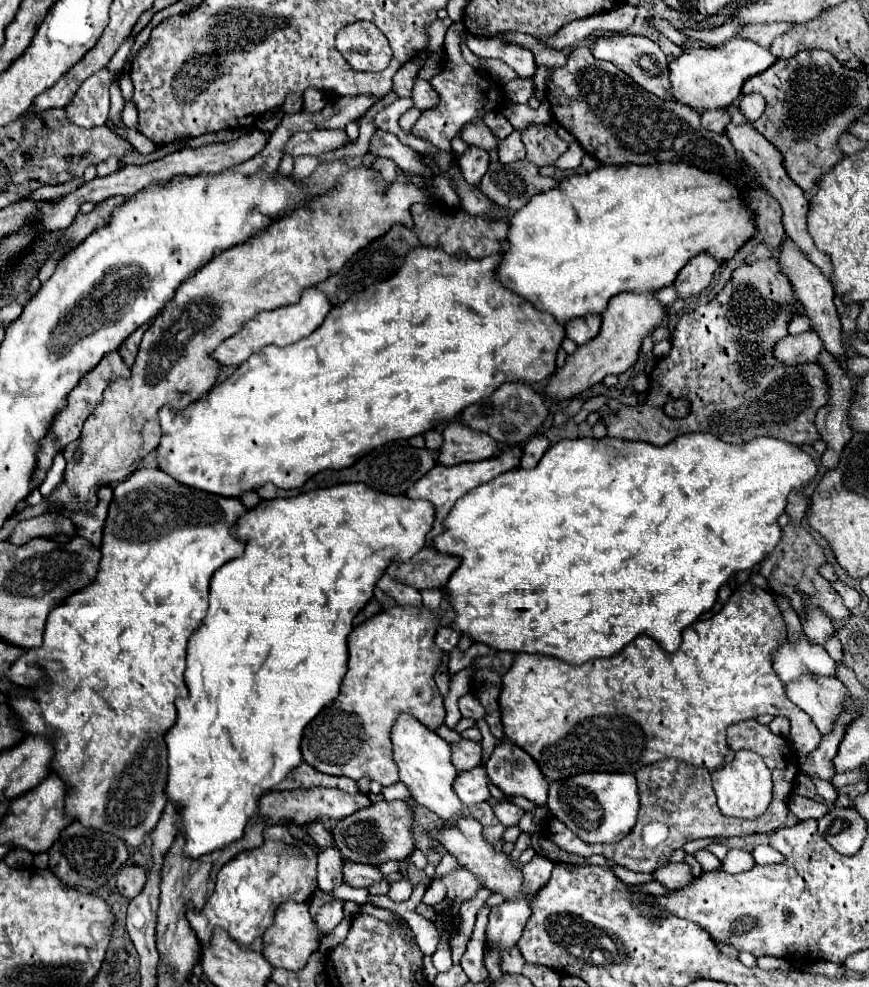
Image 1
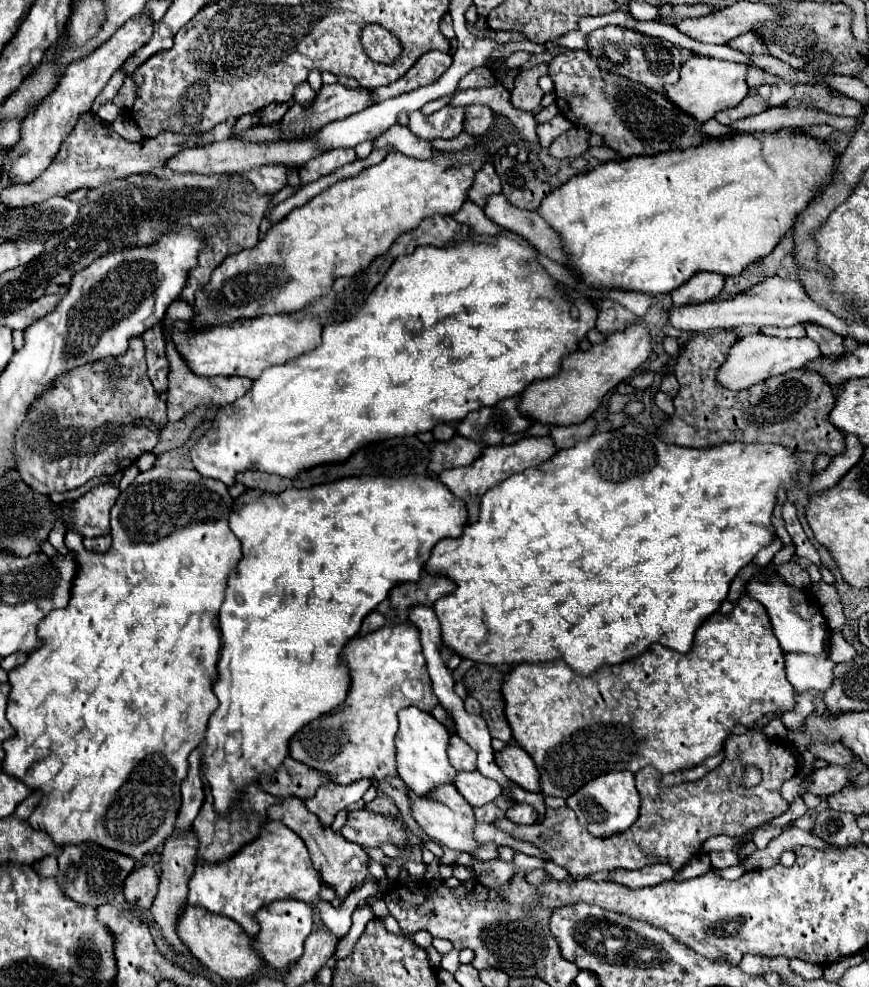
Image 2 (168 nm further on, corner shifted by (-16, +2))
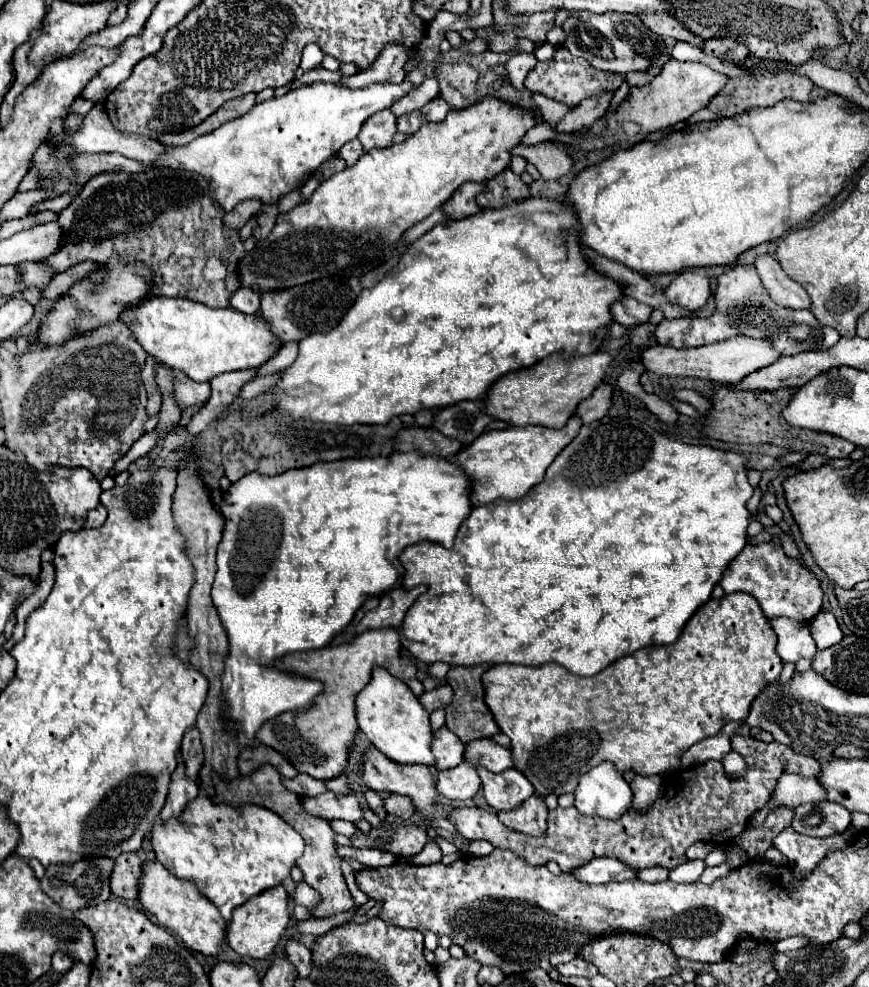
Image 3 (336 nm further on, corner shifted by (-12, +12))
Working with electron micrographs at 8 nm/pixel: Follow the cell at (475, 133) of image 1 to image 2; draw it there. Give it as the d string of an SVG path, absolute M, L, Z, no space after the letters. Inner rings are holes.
M472 104L466 108L466 122L464 130L472 136L484 136L494 124L494 112L488 106Z

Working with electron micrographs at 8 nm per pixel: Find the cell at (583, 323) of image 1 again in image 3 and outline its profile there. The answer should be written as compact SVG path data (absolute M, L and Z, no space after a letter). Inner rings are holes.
M626 296L624 300L616 302L612 306L612 316L618 324L626 326L626 328L634 328L634 326L640 326L640 324L646 324L648 318L650 318L650 312L652 312L652 306L648 304L640 304L638 300Z

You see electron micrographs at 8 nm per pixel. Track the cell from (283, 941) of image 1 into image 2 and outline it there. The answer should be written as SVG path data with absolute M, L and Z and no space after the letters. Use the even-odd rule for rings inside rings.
M276 900L256 912L256 920L260 922L260 932L256 936L254 948L260 952L264 962L278 970L288 970L292 964L300 960L304 954L304 942L308 934L314 930L316 908L308 902L300 900Z

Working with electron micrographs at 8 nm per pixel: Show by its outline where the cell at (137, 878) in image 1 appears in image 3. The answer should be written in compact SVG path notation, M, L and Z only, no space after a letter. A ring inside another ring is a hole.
M120 854L114 860L110 890L114 896L132 900L138 896L138 876L142 872L142 860L136 854Z

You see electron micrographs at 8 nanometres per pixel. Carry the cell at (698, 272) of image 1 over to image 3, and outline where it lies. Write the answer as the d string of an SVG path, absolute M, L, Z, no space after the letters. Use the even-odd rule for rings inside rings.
M690 268L682 272L666 290L664 296L670 304L676 304L684 310L696 312L710 298L710 282L704 268Z

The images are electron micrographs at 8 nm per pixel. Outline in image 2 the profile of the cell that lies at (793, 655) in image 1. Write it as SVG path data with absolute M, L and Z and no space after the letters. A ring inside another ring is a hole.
M778 574L772 576L770 582L758 582L758 580L750 580L746 586L746 594L756 598L758 602L764 604L764 608L770 614L772 626L774 626L774 636L778 638L780 646L784 652L790 654L814 654L814 656L822 656L826 654L826 642L828 642L828 624L826 618L822 616L820 608L814 606L814 602L810 602L806 592L800 592L792 586L786 586Z

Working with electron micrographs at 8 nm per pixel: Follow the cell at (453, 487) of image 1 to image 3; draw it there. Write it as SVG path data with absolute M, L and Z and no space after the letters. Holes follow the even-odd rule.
M574 414L568 420L568 424L560 430L544 426L524 426L524 428L510 426L506 430L492 430L488 434L480 434L470 446L460 450L456 456L456 462L472 478L474 506L494 502L498 496L506 500L518 500L526 496L526 492L544 478L544 472L554 462L554 458L574 440L580 426L582 426L580 418Z

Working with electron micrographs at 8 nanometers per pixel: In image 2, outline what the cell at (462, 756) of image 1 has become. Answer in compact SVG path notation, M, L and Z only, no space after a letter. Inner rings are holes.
M458 734L450 736L448 758L450 758L450 764L458 772L462 772L462 770L476 770L476 752Z

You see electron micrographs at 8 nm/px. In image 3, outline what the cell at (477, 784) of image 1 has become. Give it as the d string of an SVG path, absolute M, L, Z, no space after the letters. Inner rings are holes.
M468 762L438 772L438 794L448 800L468 800L478 792L478 788L480 776Z

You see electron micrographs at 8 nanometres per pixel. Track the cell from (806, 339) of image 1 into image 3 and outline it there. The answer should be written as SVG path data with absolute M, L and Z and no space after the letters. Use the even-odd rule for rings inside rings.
M734 336L724 342L706 344L700 348L672 348L672 346L650 346L640 352L640 362L646 370L658 374L658 376L690 376L720 384L736 384L750 372L764 368L772 362L776 362L780 354L770 346L768 340L756 340L748 336Z

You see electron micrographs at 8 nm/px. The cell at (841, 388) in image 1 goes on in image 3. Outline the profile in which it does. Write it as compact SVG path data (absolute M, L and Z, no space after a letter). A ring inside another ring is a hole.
M770 254L758 256L756 270L764 288L768 290L768 294L776 304L782 304L784 308L810 308L812 302L806 296L806 290L784 274L776 258L772 258Z

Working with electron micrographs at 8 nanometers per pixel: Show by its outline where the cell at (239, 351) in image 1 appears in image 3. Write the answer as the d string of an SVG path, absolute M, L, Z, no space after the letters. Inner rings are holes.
M148 296L144 302L124 308L118 320L128 324L134 340L140 342L156 362L168 368L180 368L180 372L196 382L208 382L232 370L258 368L282 346L264 318L248 316L234 308L210 308L182 298Z

